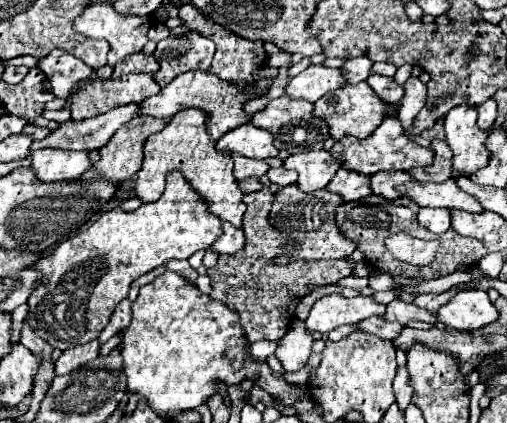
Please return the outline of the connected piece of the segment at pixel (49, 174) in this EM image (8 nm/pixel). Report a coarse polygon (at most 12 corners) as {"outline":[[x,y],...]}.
{"outline":[[38,149],[32,169],[44,183],[74,181],[88,151]]}

